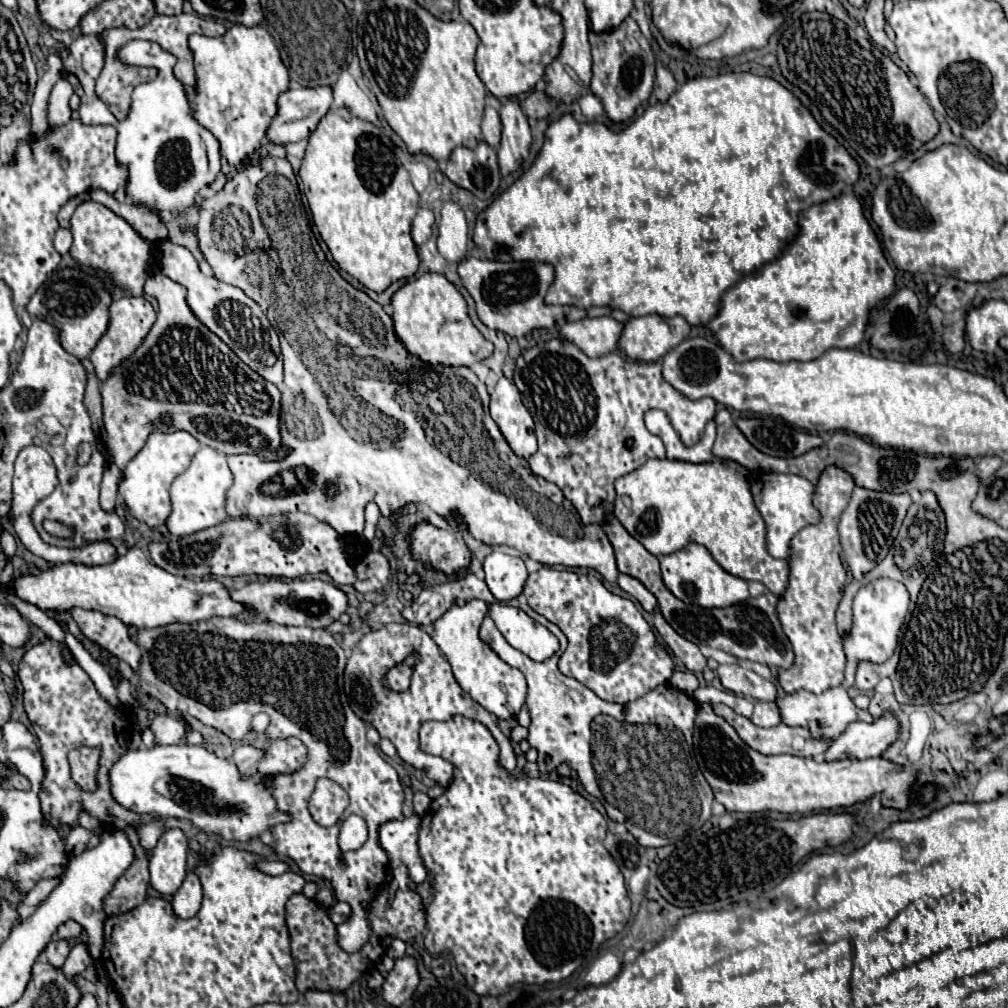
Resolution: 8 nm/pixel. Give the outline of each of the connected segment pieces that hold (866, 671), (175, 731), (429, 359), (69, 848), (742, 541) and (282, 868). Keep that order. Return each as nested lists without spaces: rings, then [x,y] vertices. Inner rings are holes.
[[[898,653],[890,661],[880,663],[880,665],[860,661],[856,669],[856,687],[860,687],[860,691],[870,691],[882,677],[894,675],[896,665],[898,665]]]
[[[158,715],[152,725],[150,725],[154,737],[156,737],[156,743],[160,745],[174,745],[174,743],[180,743],[180,739],[186,735],[186,729],[180,721],[168,717],[168,715]]]
[[[422,273],[418,279],[408,281],[392,297],[394,309],[394,331],[408,351],[430,365],[450,365],[450,367],[472,367],[492,355],[494,345],[482,337],[474,327],[466,299],[456,291],[456,287],[440,273]]]
[[[74,827],[74,829],[68,833],[68,837],[66,837],[66,853],[68,853],[68,857],[80,855],[80,853],[88,847],[90,839],[95,837],[95,834],[100,833],[101,829],[98,829],[96,833],[92,833],[92,831],[84,829],[84,827]]]
[[[648,459],[640,469],[632,471],[632,473],[628,473],[626,477],[620,477],[620,479],[616,481],[616,507],[614,507],[614,515],[616,515],[616,519],[626,527],[626,531],[628,531],[634,539],[638,539],[638,541],[640,541],[652,555],[656,555],[656,557],[658,557],[658,555],[670,555],[670,553],[674,553],[674,551],[686,547],[688,543],[700,543],[700,545],[704,545],[704,547],[712,553],[712,557],[718,561],[718,565],[720,565],[724,571],[728,571],[728,573],[732,573],[732,575],[736,575],[736,577],[742,577],[742,579],[746,579],[746,581],[760,581],[760,583],[764,583],[774,595],[782,595],[784,589],[786,589],[786,585],[788,585],[788,561],[784,561],[784,559],[774,559],[774,557],[770,557],[768,551],[766,551],[766,525],[764,525],[764,519],[762,519],[760,511],[758,511],[756,505],[754,505],[754,499],[752,499],[752,493],[750,491],[750,483],[748,483],[748,479],[746,479],[748,474],[748,469],[744,469],[742,465],[738,465],[736,461],[730,461],[730,459],[712,459],[712,461],[706,461],[706,463],[688,463],[688,461],[678,461],[678,459]]]
[[[260,861],[258,869],[268,875],[282,875],[282,873],[290,871],[290,865],[284,861]]]

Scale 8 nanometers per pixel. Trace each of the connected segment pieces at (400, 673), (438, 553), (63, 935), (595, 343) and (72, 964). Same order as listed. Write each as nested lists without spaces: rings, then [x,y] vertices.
[[[416,657],[408,659],[408,663],[400,663],[396,665],[392,671],[388,671],[386,679],[384,679],[384,685],[394,689],[394,691],[404,691],[408,689],[408,683],[410,683],[410,671],[412,671],[412,665],[414,665]]]
[[[422,521],[412,531],[412,553],[428,567],[452,575],[456,569],[466,569],[470,551],[464,543],[466,527],[454,525],[452,531],[442,531],[430,521]]]
[[[70,919],[58,927],[58,937],[60,939],[76,939],[76,937],[80,937],[80,931],[82,931],[82,927]]]
[[[612,317],[582,319],[576,323],[566,323],[560,329],[560,337],[576,343],[588,357],[602,357],[618,347],[624,323]]]
[[[74,943],[72,949],[70,949],[70,955],[68,955],[68,959],[66,959],[64,967],[62,967],[62,971],[72,979],[74,975],[82,973],[86,969],[86,965],[90,965],[90,963],[92,963],[92,957],[88,953],[86,943]]]

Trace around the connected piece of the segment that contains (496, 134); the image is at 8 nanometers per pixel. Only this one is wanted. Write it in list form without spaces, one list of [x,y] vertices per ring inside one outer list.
[[[486,107],[484,111],[484,119],[482,119],[482,137],[490,147],[498,147],[500,145],[500,133],[502,133],[502,125],[500,125],[500,115],[496,109]]]

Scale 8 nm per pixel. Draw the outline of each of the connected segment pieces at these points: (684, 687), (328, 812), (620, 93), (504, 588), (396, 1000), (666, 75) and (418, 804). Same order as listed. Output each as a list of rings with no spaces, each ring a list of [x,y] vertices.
[[[676,671],[676,673],[672,675],[670,683],[672,683],[676,689],[680,689],[680,691],[684,691],[684,693],[688,693],[688,695],[690,695],[694,689],[698,689],[698,685],[700,685],[698,677],[696,677],[694,673],[690,673],[690,671]]]
[[[318,779],[316,791],[310,799],[310,813],[316,819],[316,823],[324,827],[336,825],[346,807],[348,807],[348,793],[330,779]]]
[[[626,17],[620,27],[604,33],[592,33],[592,83],[590,91],[602,101],[606,117],[612,123],[624,123],[628,121],[634,111],[648,101],[654,85],[654,55],[650,49],[650,43],[640,33],[636,21],[632,17]]]
[[[498,549],[486,555],[484,571],[486,571],[486,585],[490,587],[490,593],[498,601],[510,601],[518,597],[528,579],[524,561],[516,555],[508,555]]]
[[[404,955],[396,959],[394,969],[386,975],[386,981],[382,985],[382,997],[392,1005],[400,1007],[406,999],[412,997],[420,981],[418,975],[418,963],[414,957]]]
[[[658,63],[656,65],[656,89],[654,89],[656,99],[666,101],[674,91],[676,91],[676,81],[672,73],[662,63]]]
[[[416,793],[413,797],[414,802],[414,813],[418,815],[418,817],[422,817],[426,811],[428,811],[428,807],[430,807],[430,797],[426,795],[426,793]]]

